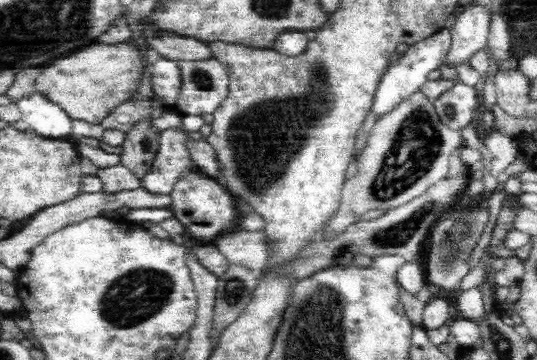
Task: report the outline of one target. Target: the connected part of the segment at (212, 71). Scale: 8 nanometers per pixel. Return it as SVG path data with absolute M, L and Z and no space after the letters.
M213 56L177 63L182 82L175 107L192 116L213 113L228 92L226 69Z

